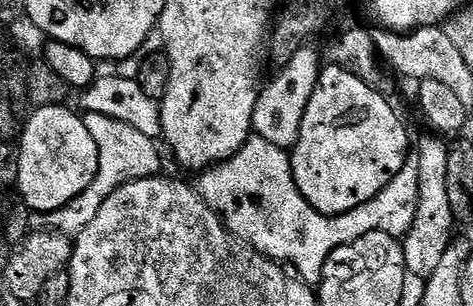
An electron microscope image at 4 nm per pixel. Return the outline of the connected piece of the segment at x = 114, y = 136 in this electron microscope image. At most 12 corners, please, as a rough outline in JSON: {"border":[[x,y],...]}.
{"border":[[82,115],[99,149],[96,178],[36,227],[78,235],[118,186],[160,173],[156,139]]}

